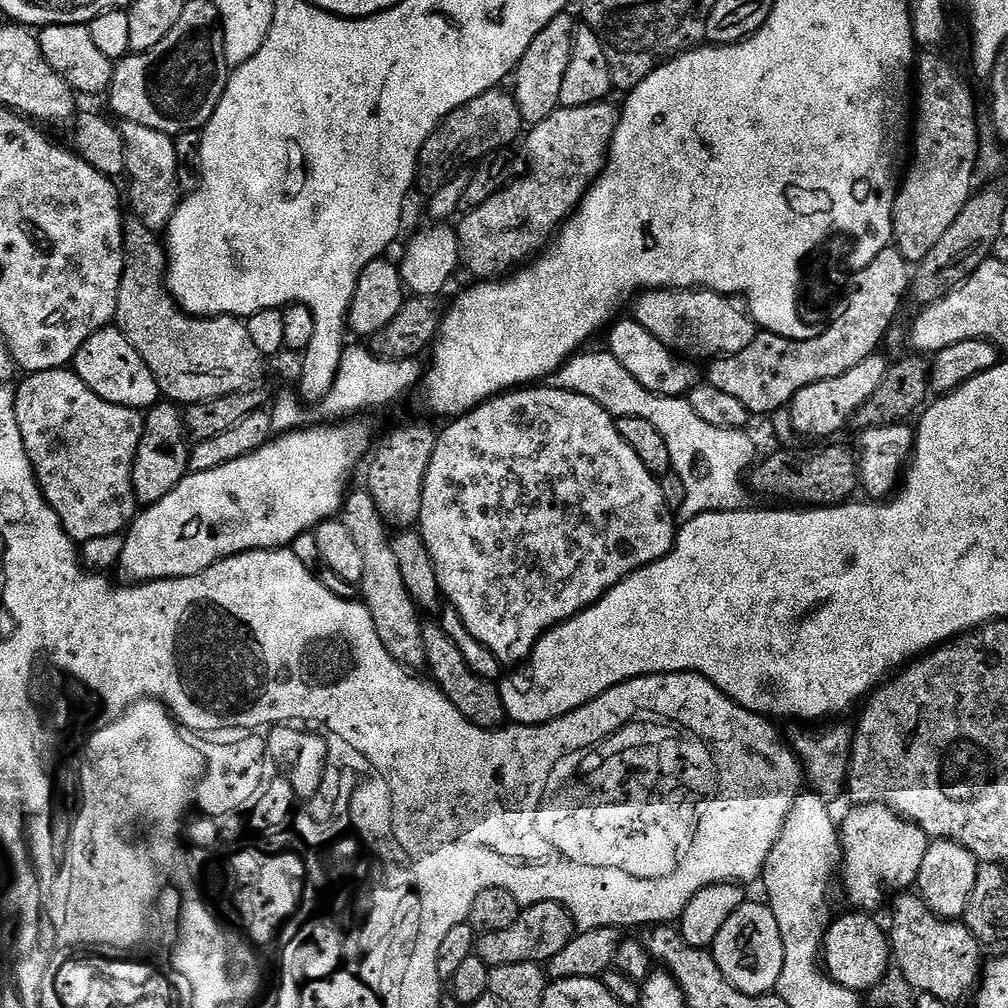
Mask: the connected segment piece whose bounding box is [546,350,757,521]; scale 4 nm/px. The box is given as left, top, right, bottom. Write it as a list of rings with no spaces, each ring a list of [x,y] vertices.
[[[588,351],[577,352],[557,372],[547,377],[547,387],[582,394],[598,402],[598,406],[602,406],[602,410],[609,412],[613,418],[646,418],[646,422],[658,426],[658,434],[666,438],[666,447],[670,450],[672,471],[682,478],[682,486],[686,486],[686,502],[682,502],[678,513],[681,521],[693,520],[707,512],[741,511],[745,507],[744,499],[750,496],[746,473],[757,459],[756,444],[747,436],[749,433],[710,426],[710,422],[698,418],[687,398],[654,394],[646,390],[642,382],[636,381],[612,352]]]

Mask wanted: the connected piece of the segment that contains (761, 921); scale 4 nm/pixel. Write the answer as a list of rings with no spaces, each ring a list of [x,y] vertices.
[[[745,902],[734,910],[710,951],[729,982],[751,996],[771,993],[782,974],[782,934],[778,934],[778,922],[764,902]]]

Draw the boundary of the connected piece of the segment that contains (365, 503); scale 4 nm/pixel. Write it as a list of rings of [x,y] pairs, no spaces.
[[[360,490],[360,492],[351,491],[344,499],[344,505],[340,511],[340,519],[346,530],[353,536],[357,549],[362,555],[363,573],[362,582],[358,585],[358,592],[361,592],[361,601],[370,610],[371,618],[374,619],[375,629],[379,638],[382,639],[382,644],[387,653],[405,668],[409,670],[423,669],[426,666],[426,662],[421,632],[423,625],[421,620],[418,620],[420,612],[410,598],[406,586],[403,585],[402,574],[399,573],[398,561],[395,559],[390,530],[384,519],[378,514],[378,508],[374,505],[372,496],[366,490]]]

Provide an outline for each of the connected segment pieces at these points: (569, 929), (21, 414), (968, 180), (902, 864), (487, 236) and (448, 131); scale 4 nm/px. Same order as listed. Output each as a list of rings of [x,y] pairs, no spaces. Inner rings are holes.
[[[542,902],[529,904],[521,911],[518,922],[506,930],[498,930],[495,934],[480,936],[475,941],[474,955],[482,958],[489,968],[494,966],[510,966],[513,962],[534,962],[543,965],[552,960],[554,954],[566,950],[566,946],[576,935],[578,929],[572,923],[572,916],[561,904]]]
[[[68,368],[34,372],[25,375],[23,379],[19,381],[16,388],[18,430],[22,432],[22,442],[26,446],[26,454],[36,475],[36,481],[40,483],[40,493],[44,496],[44,501],[54,510],[54,514],[58,514],[66,534],[74,541],[83,542],[90,538],[121,535],[138,515],[138,505],[132,485],[132,471],[134,470],[134,458],[138,454],[138,442],[142,438],[142,430],[144,429],[144,416],[135,408],[118,406],[114,402],[106,402],[102,398],[98,398],[98,394],[94,394],[94,390],[90,390],[90,386],[86,386],[86,382],[82,382],[82,378],[78,378],[76,371]]]
[[[928,50],[928,52],[919,57],[918,67],[915,69],[914,76],[916,79],[916,91],[918,90],[918,116],[914,118],[914,139],[912,147],[914,146],[914,160],[910,166],[910,170],[904,180],[901,181],[899,190],[895,200],[895,208],[892,211],[892,234],[893,241],[898,245],[900,253],[904,255],[908,263],[917,264],[920,263],[922,258],[926,258],[927,254],[930,254],[933,250],[935,243],[942,238],[943,234],[949,230],[950,226],[954,224],[954,219],[958,218],[958,214],[962,210],[962,206],[966,204],[969,197],[972,195],[972,182],[974,180],[974,172],[978,170],[979,163],[979,151],[981,146],[981,139],[978,138],[978,122],[976,120],[976,106],[974,104],[974,96],[972,94],[972,88],[966,81],[960,77],[960,72],[947,60],[944,56],[939,56],[939,51]]]
[[[856,804],[845,814],[844,821],[842,819],[839,821],[838,831],[842,853],[838,876],[842,884],[844,880],[844,896],[852,903],[849,905],[853,909],[869,914],[875,913],[877,911],[875,908],[883,902],[888,888],[908,890],[917,883],[919,870],[925,861],[926,850],[930,843],[930,837],[917,824],[911,824],[906,817],[899,816],[884,804]]]
[[[601,102],[598,104],[591,104],[590,106],[582,106],[581,108],[559,107],[554,114],[550,114],[550,118],[546,118],[541,124],[535,125],[535,127],[529,131],[532,133],[528,136],[529,176],[521,175],[519,178],[513,180],[507,188],[503,188],[501,192],[494,194],[494,198],[486,198],[486,202],[482,202],[482,206],[465,211],[463,215],[459,217],[459,220],[461,220],[460,228],[458,227],[458,235],[460,238],[460,259],[463,267],[465,269],[468,267],[469,270],[476,275],[476,278],[479,278],[481,281],[504,278],[513,270],[521,267],[529,258],[535,257],[537,253],[547,248],[552,237],[557,235],[558,229],[563,225],[564,221],[567,220],[569,216],[573,215],[576,209],[580,207],[580,202],[583,200],[585,194],[587,194],[588,187],[592,185],[597,176],[604,171],[604,165],[608,158],[608,148],[612,144],[614,130],[618,126],[619,121],[620,113],[617,105],[612,105],[612,102]]]
[[[495,88],[482,93],[478,98],[459,107],[448,115],[423,144],[417,168],[417,189],[429,196],[446,186],[459,175],[468,164],[473,165],[493,152],[509,147],[523,133],[521,110],[511,93]]]

